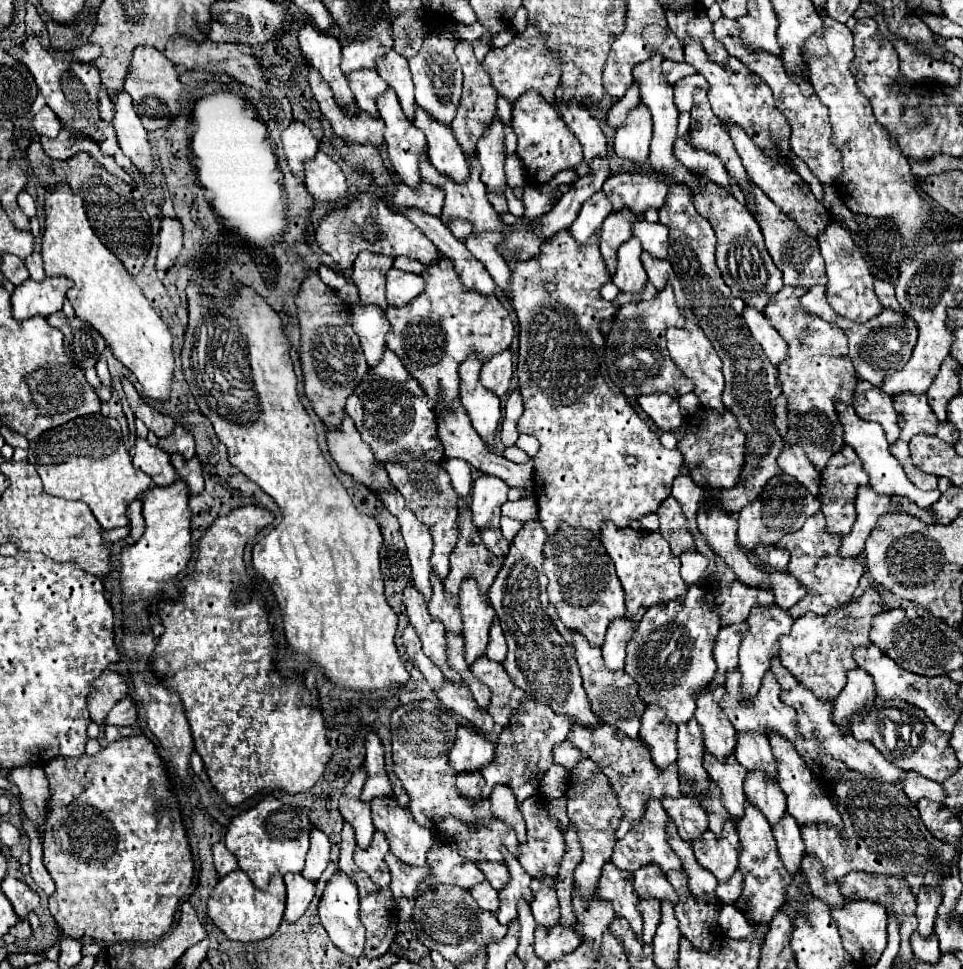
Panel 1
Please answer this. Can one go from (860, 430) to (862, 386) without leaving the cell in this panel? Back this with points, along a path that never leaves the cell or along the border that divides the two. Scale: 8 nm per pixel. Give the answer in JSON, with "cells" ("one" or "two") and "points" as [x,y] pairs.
{"cells":"two","points":[[853,406],[853,409],[855,409],[861,419],[875,422],[883,428],[885,437],[890,444]]}

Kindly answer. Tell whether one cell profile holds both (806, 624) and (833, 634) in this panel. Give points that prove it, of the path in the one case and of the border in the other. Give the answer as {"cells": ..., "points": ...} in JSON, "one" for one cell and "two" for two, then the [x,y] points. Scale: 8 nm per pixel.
{"cells":"one","points":[[822,635]]}

